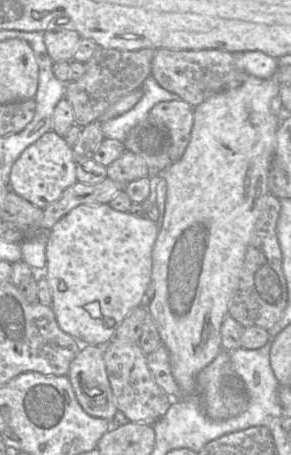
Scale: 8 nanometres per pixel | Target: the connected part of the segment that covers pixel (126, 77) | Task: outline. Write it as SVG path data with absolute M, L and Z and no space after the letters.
M98 45L93 56L85 63L84 74L77 81L66 82L64 96L73 107L74 123L82 128L97 121L111 104L139 88L151 74L155 50L144 48L129 51Z

